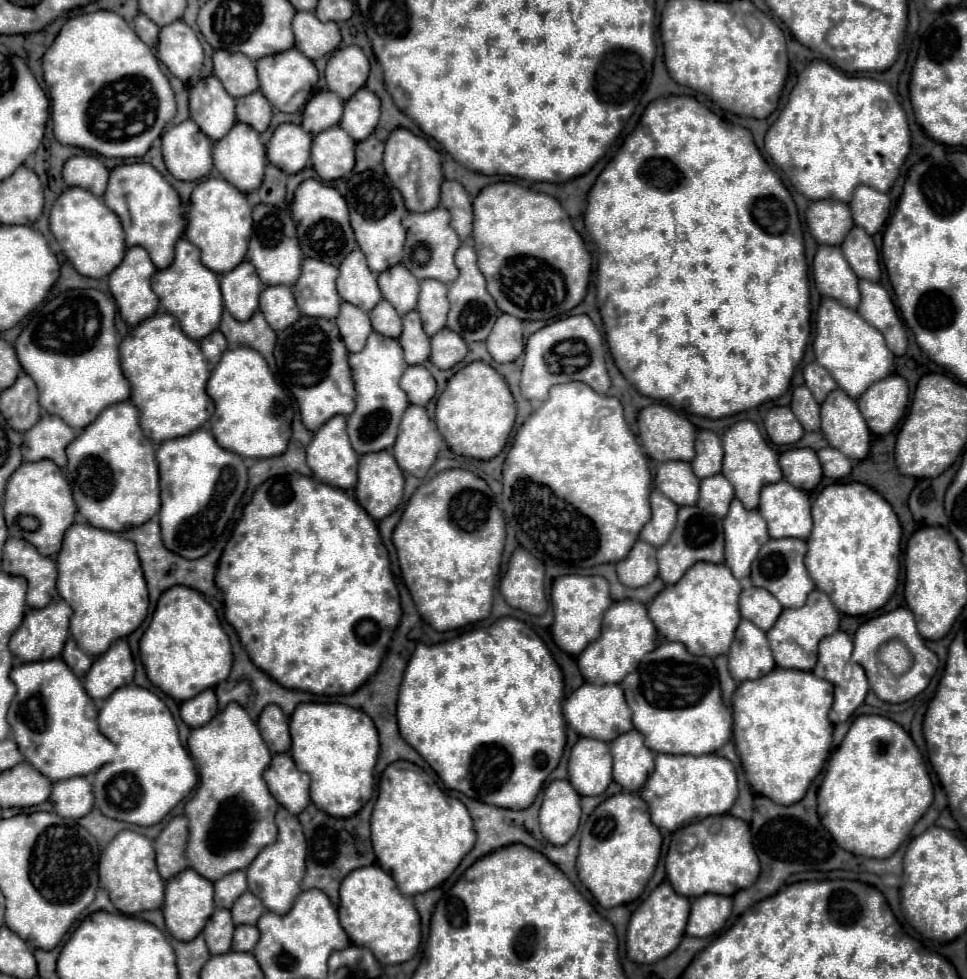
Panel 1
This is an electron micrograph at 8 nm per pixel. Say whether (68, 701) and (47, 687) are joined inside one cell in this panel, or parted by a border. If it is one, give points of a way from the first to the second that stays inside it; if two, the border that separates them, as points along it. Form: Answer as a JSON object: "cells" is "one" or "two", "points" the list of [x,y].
{"cells":"one","points":[[59,691]]}

